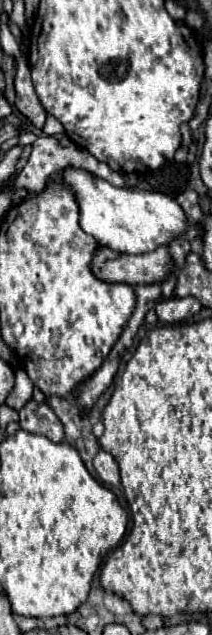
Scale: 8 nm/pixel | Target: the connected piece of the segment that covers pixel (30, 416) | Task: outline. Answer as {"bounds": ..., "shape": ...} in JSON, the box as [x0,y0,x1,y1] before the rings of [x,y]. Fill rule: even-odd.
{"bounds":[18,399,64,443],"shape":[[[32,399],[18,413],[20,413],[20,427],[24,431],[46,435],[50,441],[56,443],[64,439],[64,427],[48,405],[38,405]]]}

